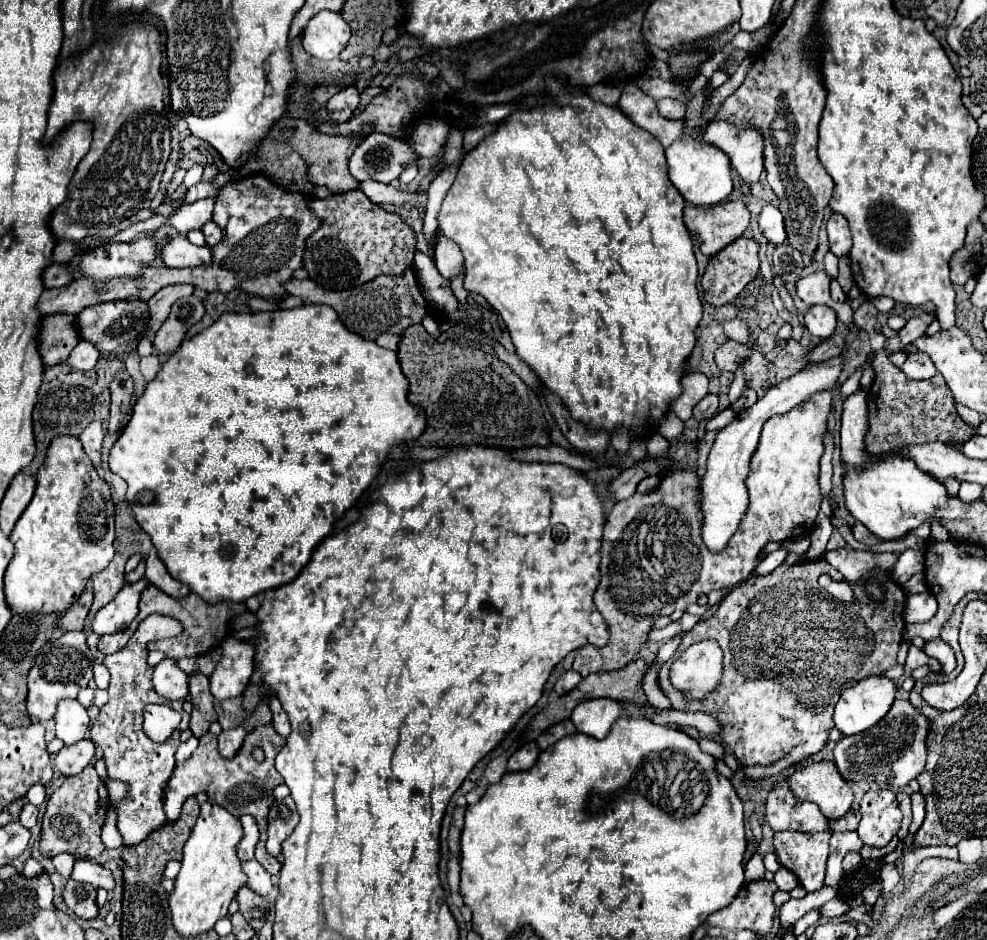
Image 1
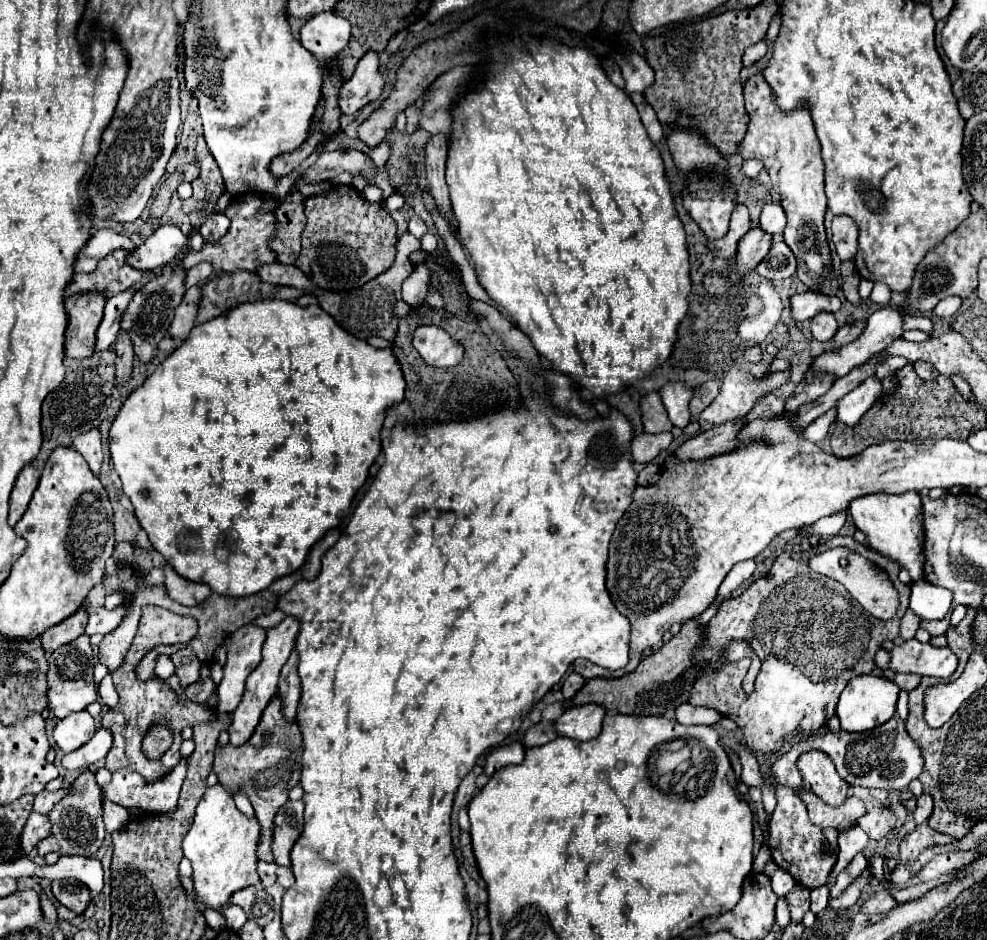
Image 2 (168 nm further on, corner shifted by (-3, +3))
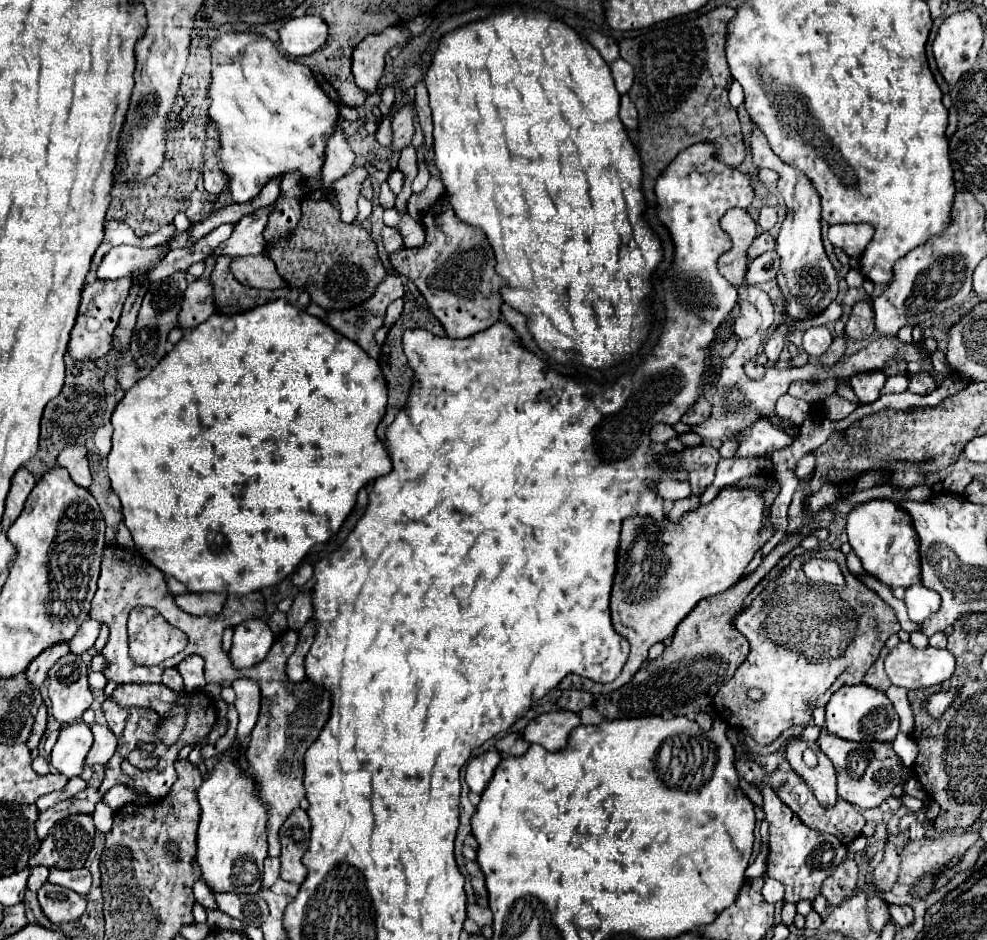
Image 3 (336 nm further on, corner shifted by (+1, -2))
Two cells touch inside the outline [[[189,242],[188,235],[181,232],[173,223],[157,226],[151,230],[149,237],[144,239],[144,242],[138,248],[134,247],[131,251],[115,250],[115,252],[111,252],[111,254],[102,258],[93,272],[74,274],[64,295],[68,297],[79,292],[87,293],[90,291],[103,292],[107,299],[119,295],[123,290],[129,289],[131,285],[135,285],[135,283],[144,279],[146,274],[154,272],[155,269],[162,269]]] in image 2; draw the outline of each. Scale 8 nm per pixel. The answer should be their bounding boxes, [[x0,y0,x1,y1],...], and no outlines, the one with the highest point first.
[[127,223,190,273],[64,250,148,299]]

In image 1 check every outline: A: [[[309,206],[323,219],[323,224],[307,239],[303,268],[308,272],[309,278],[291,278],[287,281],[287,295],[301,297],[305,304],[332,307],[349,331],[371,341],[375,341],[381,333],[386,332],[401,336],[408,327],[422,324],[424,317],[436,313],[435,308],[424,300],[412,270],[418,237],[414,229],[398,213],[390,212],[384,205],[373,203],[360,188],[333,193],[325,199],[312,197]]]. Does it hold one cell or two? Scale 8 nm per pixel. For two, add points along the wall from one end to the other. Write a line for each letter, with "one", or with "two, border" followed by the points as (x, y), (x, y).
A: two, border (411, 269), (402, 275), (382, 274), (356, 287), (337, 290), (326, 289), (309, 278)

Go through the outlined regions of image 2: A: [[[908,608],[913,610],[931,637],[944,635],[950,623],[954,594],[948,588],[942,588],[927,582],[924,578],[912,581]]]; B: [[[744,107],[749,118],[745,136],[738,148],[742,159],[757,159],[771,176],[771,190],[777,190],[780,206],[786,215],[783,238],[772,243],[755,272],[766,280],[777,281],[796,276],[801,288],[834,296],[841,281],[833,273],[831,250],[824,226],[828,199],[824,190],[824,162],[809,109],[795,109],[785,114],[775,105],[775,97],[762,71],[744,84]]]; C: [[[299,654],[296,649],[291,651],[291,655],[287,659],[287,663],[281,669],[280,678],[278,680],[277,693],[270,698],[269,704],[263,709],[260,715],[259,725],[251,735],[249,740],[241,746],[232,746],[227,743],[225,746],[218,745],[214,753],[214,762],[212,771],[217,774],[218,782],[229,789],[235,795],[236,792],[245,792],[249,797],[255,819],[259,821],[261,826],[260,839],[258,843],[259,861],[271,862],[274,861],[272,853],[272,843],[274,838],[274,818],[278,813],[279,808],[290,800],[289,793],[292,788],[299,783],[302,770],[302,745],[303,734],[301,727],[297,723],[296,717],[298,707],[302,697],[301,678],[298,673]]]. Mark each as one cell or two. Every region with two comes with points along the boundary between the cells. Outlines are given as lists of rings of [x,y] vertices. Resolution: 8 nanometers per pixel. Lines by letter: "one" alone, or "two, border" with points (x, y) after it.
A: two, border (949, 613), (940, 619), (924, 619), (922, 621)
B: two, border (784, 240), (784, 243), (795, 259), (795, 275)
C: two, border (277, 692), (281, 699), (282, 713), (289, 720), (295, 719)

